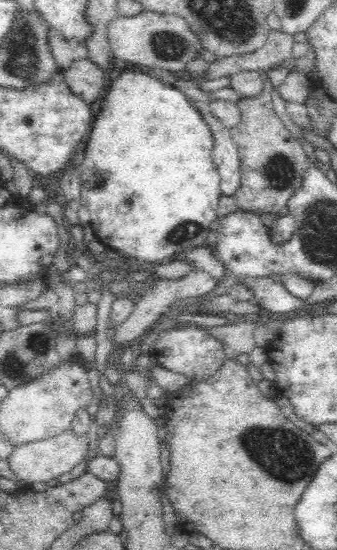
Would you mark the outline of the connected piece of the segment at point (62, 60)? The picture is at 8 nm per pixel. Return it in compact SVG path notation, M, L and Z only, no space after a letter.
M54 29L46 37L46 45L50 47L50 53L52 53L52 59L56 63L56 69L60 69L60 71L70 69L72 63L76 63L78 59L84 59L84 61L90 59L86 43L66 39L62 33L56 33Z

